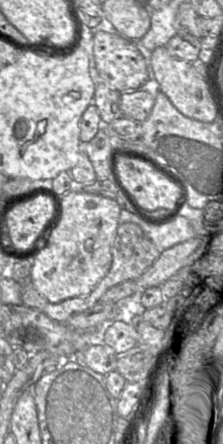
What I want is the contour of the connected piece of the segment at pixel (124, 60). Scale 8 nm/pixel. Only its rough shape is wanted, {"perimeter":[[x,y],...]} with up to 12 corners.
{"perimeter":[[120,34],[93,37],[95,67],[119,93],[149,78],[150,51]]}

